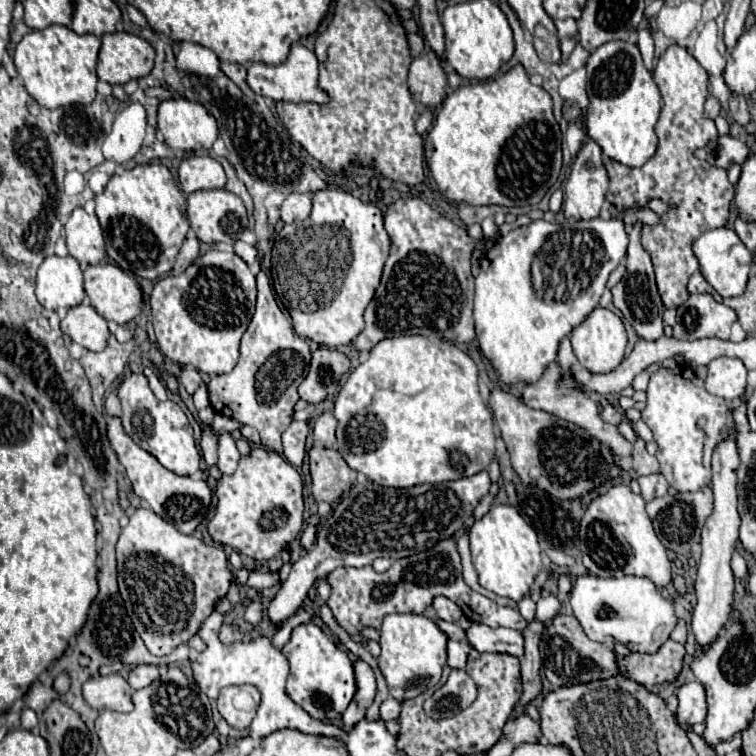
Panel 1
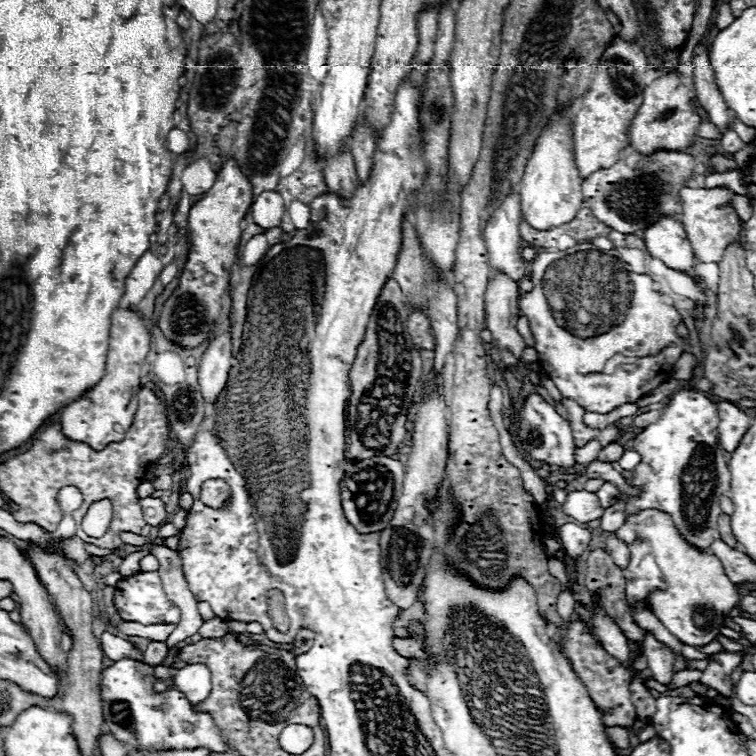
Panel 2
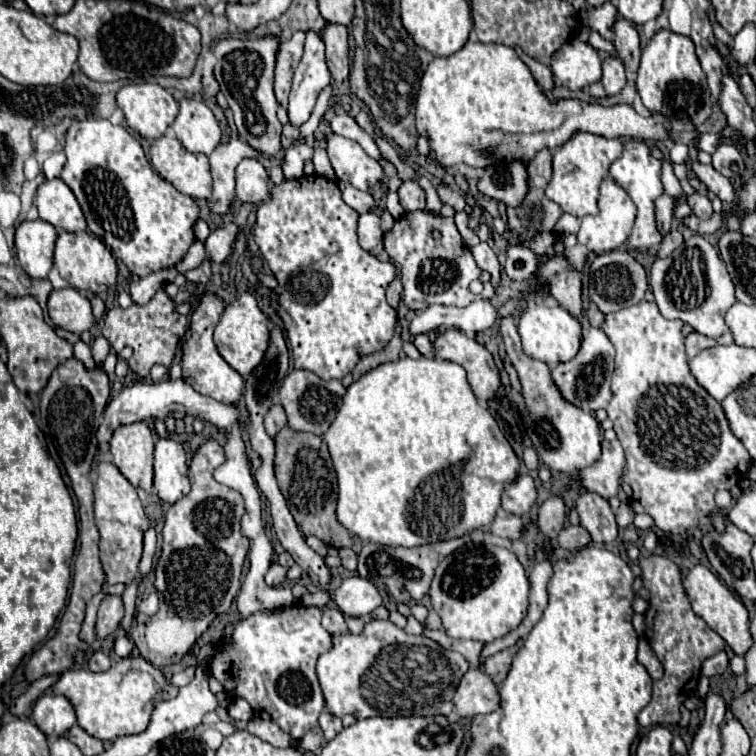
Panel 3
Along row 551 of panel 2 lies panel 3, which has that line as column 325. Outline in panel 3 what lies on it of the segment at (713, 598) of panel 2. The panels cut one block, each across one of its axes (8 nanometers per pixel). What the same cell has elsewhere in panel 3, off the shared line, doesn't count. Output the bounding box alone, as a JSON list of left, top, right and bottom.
[316,620,470,718]

